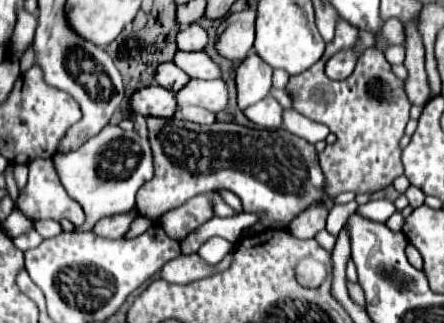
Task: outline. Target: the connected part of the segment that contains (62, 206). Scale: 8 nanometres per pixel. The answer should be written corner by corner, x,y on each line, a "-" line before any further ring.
36,159
30,163
30,175
28,175
28,183
26,187
20,191
20,197
18,197
18,207
20,211
32,219
32,221
38,221
38,219
54,219
54,221
60,221
60,219
68,219
74,223
74,227
82,227
82,223
86,221
86,215
84,215
84,209
80,207
80,203
76,203
72,197
68,197
68,193
64,191
60,179
58,179
58,173
54,169
54,163
52,159

